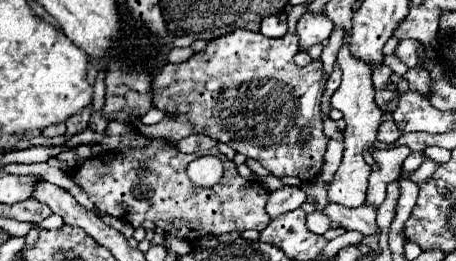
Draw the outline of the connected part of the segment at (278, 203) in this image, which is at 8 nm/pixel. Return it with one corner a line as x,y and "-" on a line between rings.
282,185
276,191
270,191
270,199
266,203
266,213
274,219
280,217
282,213
290,213
298,209
306,201
306,193
300,187
290,187

